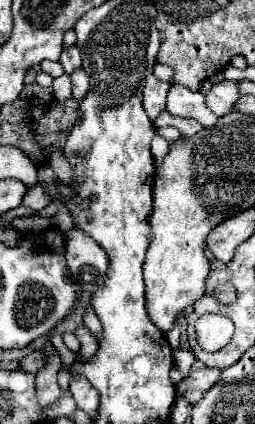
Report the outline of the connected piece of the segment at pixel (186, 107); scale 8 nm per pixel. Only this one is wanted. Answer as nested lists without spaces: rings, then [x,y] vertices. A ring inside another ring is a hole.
[[[174,84],[168,92],[166,110],[172,116],[194,118],[202,126],[212,126],[218,122],[218,116],[206,106],[204,96],[200,92],[190,92],[186,86],[178,86],[178,84]]]

